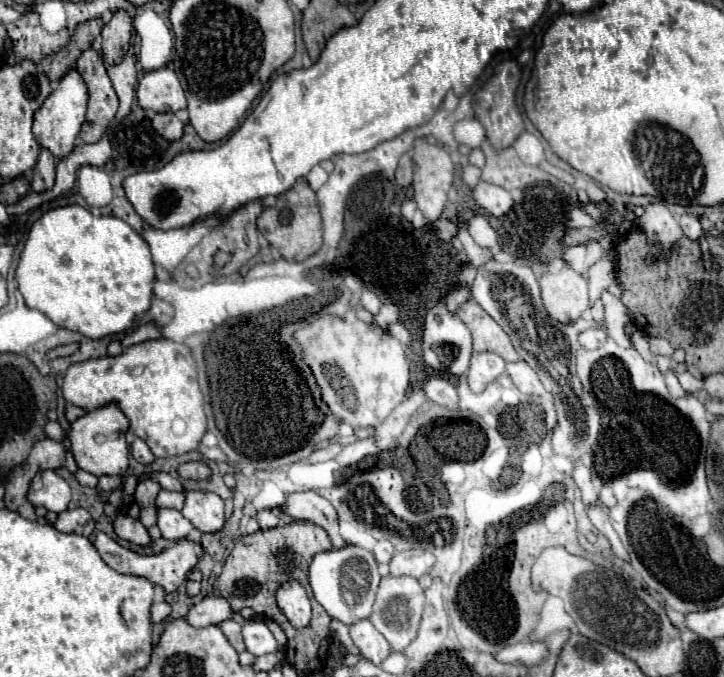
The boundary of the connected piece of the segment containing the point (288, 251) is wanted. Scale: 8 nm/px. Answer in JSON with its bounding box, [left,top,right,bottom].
[258,179,322,261]

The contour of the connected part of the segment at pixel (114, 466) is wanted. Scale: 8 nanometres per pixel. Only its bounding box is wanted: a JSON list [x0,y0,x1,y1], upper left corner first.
[70,403,130,477]

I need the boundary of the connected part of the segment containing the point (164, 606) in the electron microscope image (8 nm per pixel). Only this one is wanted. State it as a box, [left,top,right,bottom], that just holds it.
[150,601,170,623]

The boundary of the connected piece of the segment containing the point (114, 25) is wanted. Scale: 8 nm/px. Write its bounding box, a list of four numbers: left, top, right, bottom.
[100,9,132,63]

